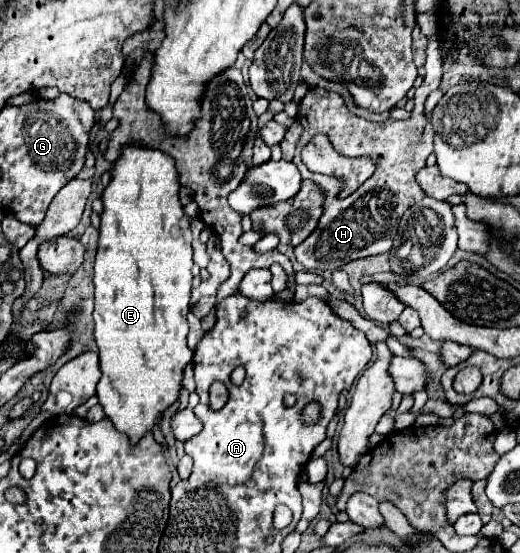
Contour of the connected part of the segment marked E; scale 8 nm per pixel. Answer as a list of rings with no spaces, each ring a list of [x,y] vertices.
[[[127,147],[111,169],[113,179],[103,193],[105,211],[101,215],[99,249],[95,259],[95,341],[99,347],[101,381],[97,385],[99,405],[113,427],[125,433],[131,445],[139,443],[155,425],[161,423],[163,411],[179,399],[185,367],[193,361],[187,347],[187,313],[191,297],[191,231],[179,203],[179,183],[171,157],[155,149]]]

